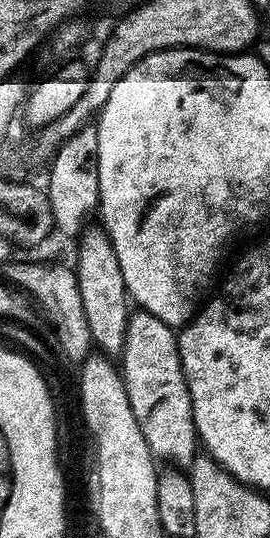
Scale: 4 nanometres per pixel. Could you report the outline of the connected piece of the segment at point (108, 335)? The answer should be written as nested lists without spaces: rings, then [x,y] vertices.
[[[83,229],[77,239],[76,273],[80,284],[80,300],[84,304],[84,317],[88,320],[91,343],[107,356],[118,356],[124,348],[126,325],[132,313],[132,306],[128,301],[124,272],[120,272],[120,260],[116,260],[112,240],[106,235],[105,229],[90,229]]]

